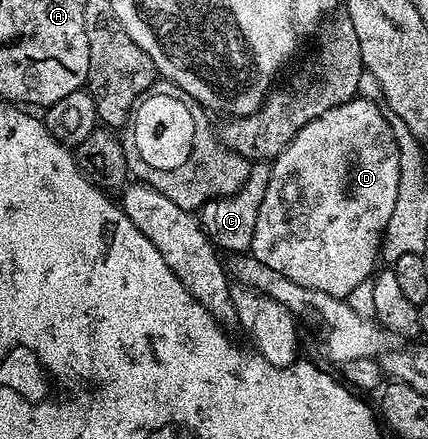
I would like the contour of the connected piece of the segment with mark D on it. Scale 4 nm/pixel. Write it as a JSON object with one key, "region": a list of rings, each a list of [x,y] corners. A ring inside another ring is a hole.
{"region":[[[357,95],[338,107],[330,107],[330,111],[306,123],[306,127],[302,127],[302,131],[294,135],[292,142],[271,162],[270,187],[266,187],[266,199],[262,199],[262,207],[258,207],[258,224],[254,226],[254,243],[250,250],[251,256],[266,263],[266,267],[271,267],[273,271],[286,275],[286,279],[294,279],[294,283],[302,283],[302,287],[314,287],[314,291],[326,291],[326,295],[345,299],[350,295],[350,291],[354,291],[354,287],[358,287],[358,283],[369,280],[373,276],[377,268],[376,257],[378,261],[382,253],[386,223],[390,223],[394,203],[398,200],[398,179],[402,168],[400,145],[396,142],[399,141],[398,135],[385,119],[384,109],[376,104],[375,100]]]}

